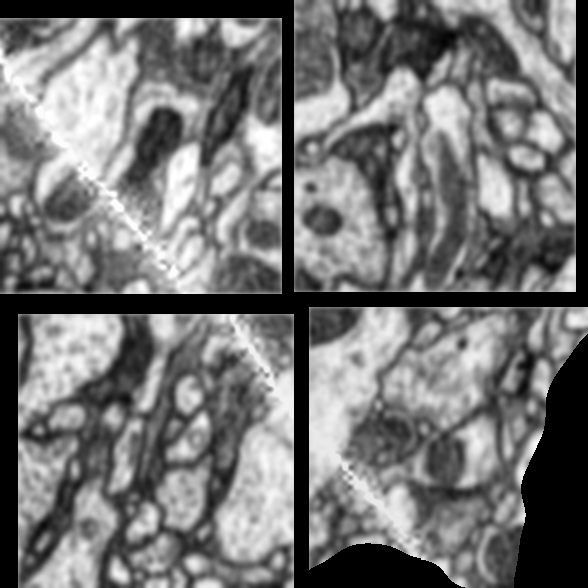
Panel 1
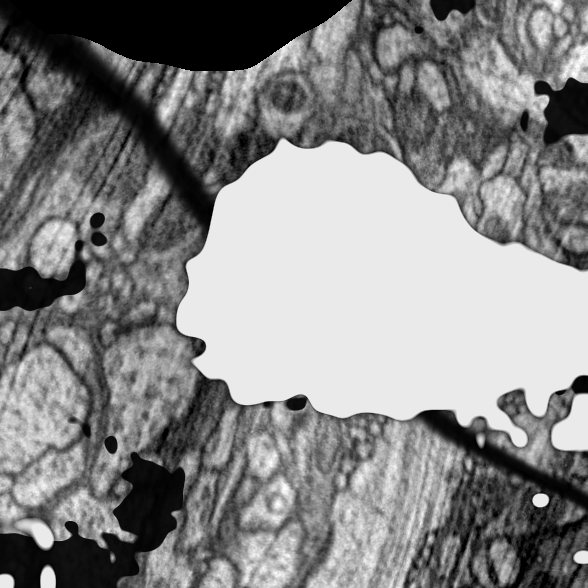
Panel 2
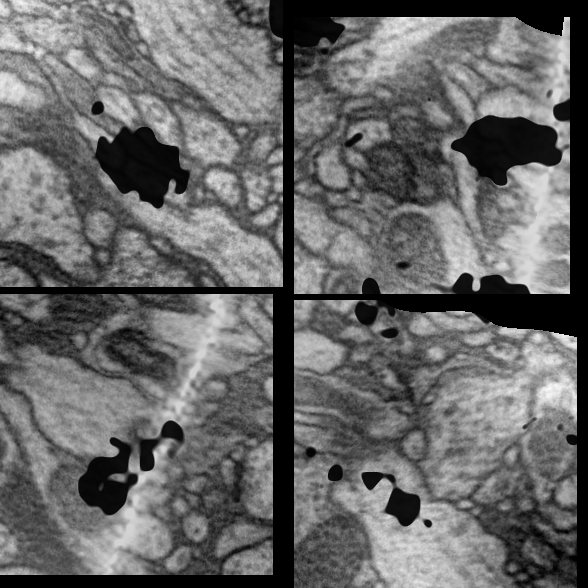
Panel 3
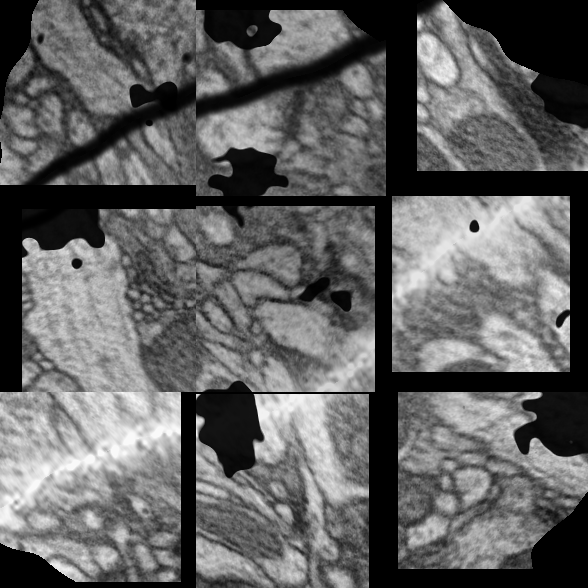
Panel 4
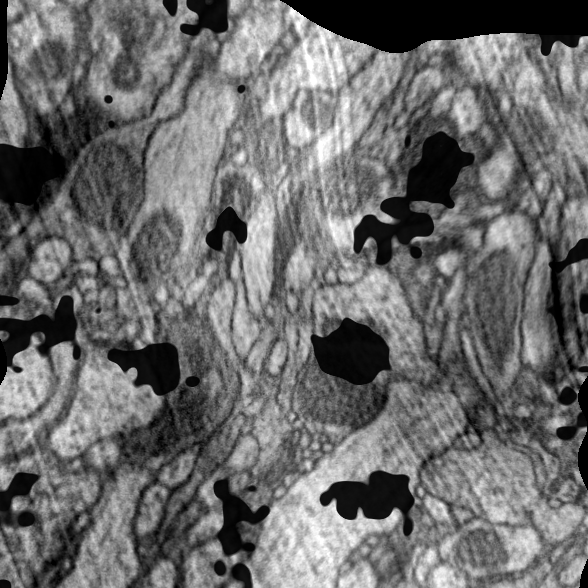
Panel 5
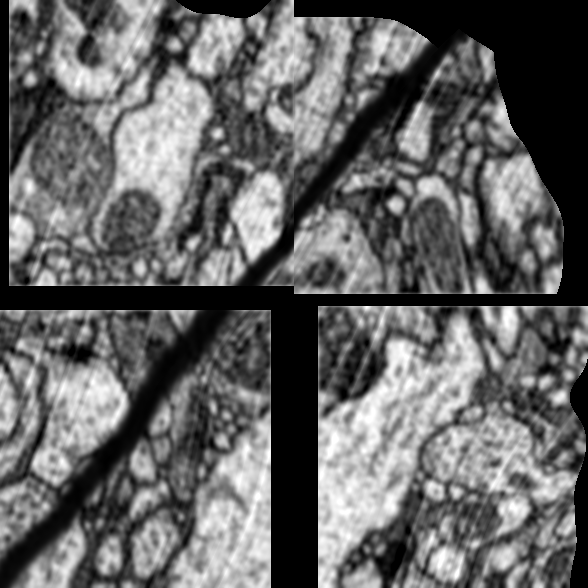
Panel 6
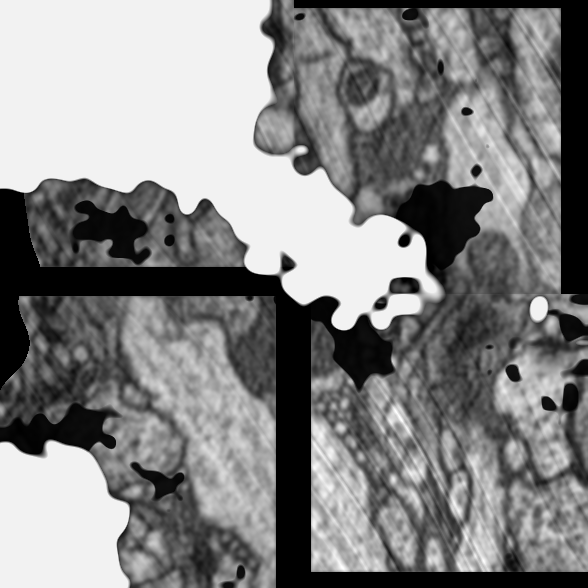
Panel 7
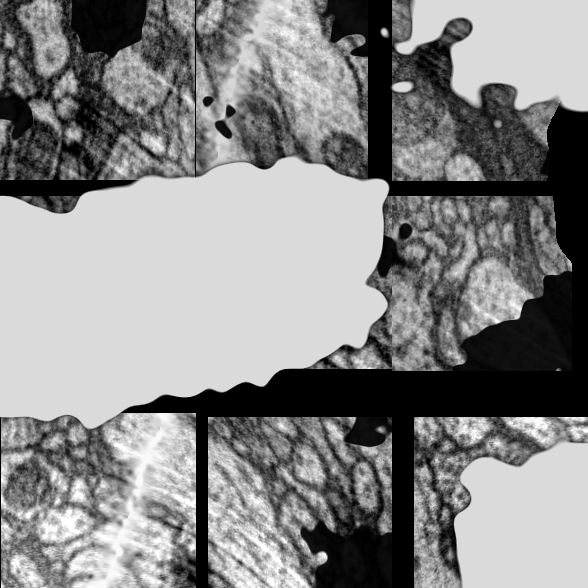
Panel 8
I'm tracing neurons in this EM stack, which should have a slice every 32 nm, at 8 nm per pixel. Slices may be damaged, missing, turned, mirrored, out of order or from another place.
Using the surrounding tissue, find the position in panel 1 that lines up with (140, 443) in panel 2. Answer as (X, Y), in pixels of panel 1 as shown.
(61, 392)

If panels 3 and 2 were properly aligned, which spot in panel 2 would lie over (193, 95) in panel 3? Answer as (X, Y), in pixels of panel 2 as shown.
(321, 545)

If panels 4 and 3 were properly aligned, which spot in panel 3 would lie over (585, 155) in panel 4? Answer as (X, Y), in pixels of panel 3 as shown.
(3, 511)

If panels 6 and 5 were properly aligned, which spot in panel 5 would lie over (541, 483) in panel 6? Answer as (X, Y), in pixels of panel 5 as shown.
(547, 517)

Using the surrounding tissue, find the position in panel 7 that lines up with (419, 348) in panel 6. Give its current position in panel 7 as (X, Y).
(190, 329)

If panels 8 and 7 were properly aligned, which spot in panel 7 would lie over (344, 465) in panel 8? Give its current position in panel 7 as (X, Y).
(446, 472)

